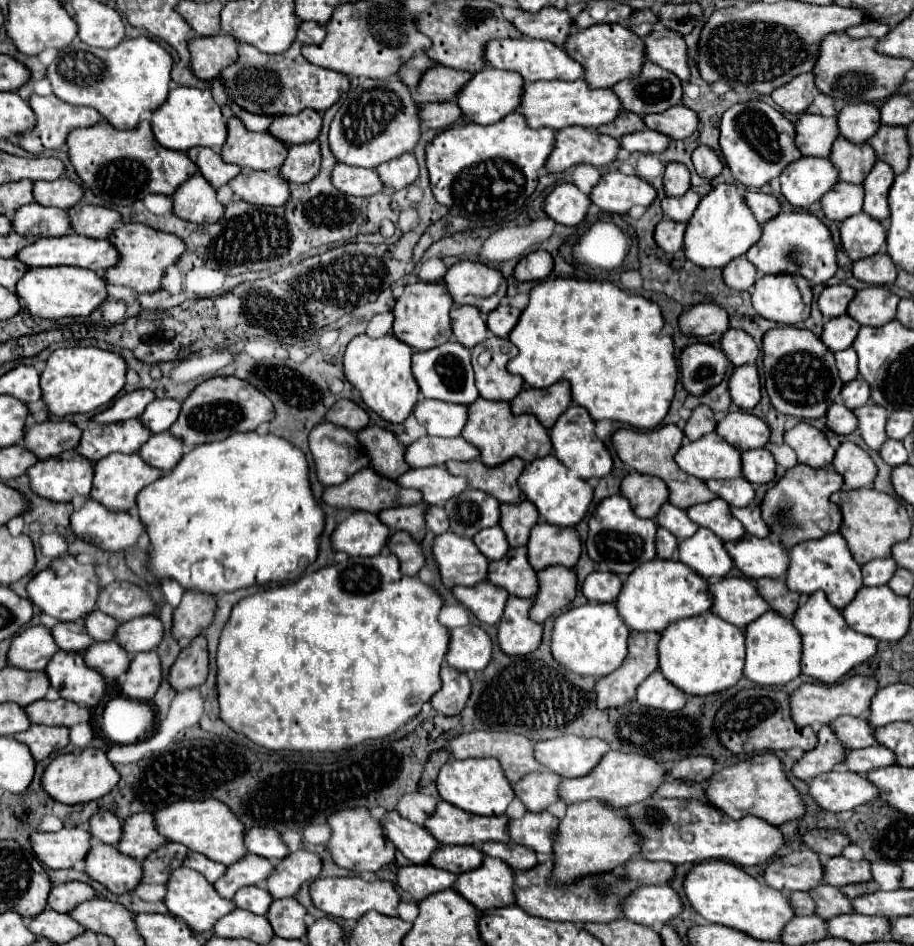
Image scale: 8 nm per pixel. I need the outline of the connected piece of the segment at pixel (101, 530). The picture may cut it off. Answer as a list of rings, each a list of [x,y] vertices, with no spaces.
[[[92,499],[70,515],[70,529],[78,539],[102,551],[124,551],[144,533],[144,525],[138,517],[108,511]]]

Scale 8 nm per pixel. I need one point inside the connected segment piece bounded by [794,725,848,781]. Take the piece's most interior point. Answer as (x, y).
(829, 752)

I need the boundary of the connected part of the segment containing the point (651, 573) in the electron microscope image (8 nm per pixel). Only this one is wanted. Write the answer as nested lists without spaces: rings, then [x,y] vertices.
[[[654,559],[634,569],[622,585],[616,599],[616,609],[622,621],[632,631],[664,631],[668,623],[694,617],[710,609],[710,595],[706,595],[706,581],[690,567],[674,559]]]

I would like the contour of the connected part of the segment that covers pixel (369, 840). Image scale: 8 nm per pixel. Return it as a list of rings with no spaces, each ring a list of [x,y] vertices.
[[[352,807],[336,811],[328,817],[328,825],[332,827],[332,837],[328,841],[328,849],[332,853],[332,859],[336,865],[364,873],[364,871],[378,871],[386,865],[390,865],[396,857],[396,847],[386,839],[382,823],[370,815],[368,807]]]

